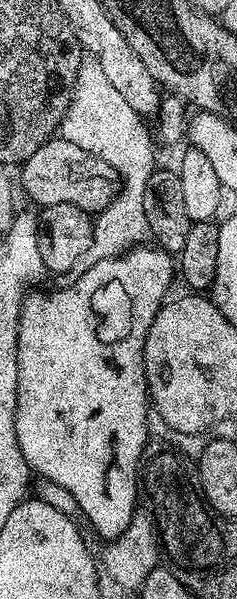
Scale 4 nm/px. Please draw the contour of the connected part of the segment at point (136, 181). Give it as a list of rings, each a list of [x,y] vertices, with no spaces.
[[[84,58],[79,67],[79,77],[73,86],[71,106],[67,109],[61,125],[61,136],[62,139],[73,142],[73,146],[89,150],[89,154],[101,158],[101,162],[109,162],[109,166],[113,166],[121,177],[121,191],[112,204],[94,217],[95,229],[89,250],[85,250],[85,254],[77,258],[68,272],[62,273],[59,280],[62,287],[77,282],[77,279],[89,270],[89,266],[114,256],[121,256],[148,239],[143,195],[145,182],[149,182],[157,167],[157,144],[153,139],[152,129],[150,132],[143,124],[146,124],[144,117],[139,116],[137,110],[127,107],[125,98],[121,98],[117,89],[109,86],[109,78],[101,74],[101,66],[97,66],[93,59]]]

